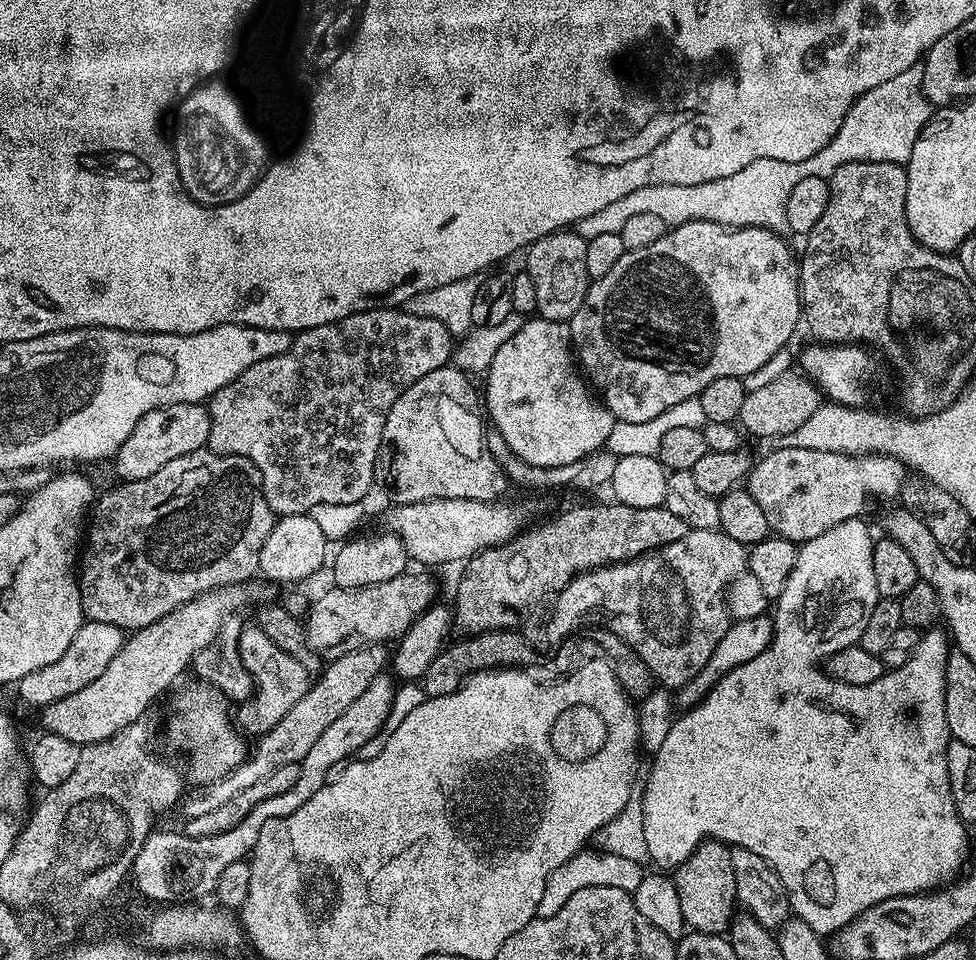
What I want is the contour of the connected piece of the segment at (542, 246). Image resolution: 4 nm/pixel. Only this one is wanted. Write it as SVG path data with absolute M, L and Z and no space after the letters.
M576 230L551 232L549 236L538 238L528 245L528 277L534 282L534 291L538 297L536 312L541 320L571 321L573 314L582 306L588 293L589 279L586 270L587 239Z

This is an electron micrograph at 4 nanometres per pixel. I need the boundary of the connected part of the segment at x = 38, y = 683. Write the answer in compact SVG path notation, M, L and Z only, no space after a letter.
M93 620L81 624L78 634L74 634L74 642L66 646L66 654L62 654L58 662L50 662L50 666L42 666L42 670L34 670L34 674L26 674L26 678L19 680L21 698L28 704L43 706L82 690L82 686L90 686L90 682L94 682L94 678L98 678L98 674L110 666L110 661L114 654L118 654L125 639L125 633L118 626Z

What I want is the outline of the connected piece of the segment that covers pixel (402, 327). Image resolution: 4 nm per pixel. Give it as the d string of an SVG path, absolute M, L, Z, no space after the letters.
M381 306L378 308L367 308L364 312L355 312L346 318L342 318L338 322L330 322L326 326L314 326L310 330L299 333L293 339L291 348L288 351L278 354L274 358L266 358L262 362L254 362L254 366L250 366L250 370L246 370L242 374L238 374L238 378L234 382L230 382L226 386L222 386L222 390L218 390L207 401L206 407L210 414L210 438L207 442L207 447L211 451L216 452L220 456L245 456L250 462L254 462L254 466L258 466L260 477L262 478L262 490L266 502L270 506L270 510L277 517L281 516L303 516L311 513L314 506L322 506L326 502L358 502L365 499L369 494L368 491L372 488L372 479L376 476L376 464L378 468L378 457L382 452L382 441L384 438L384 427L386 426L386 414L390 414L390 406L394 406L394 402L398 402L398 398L409 386L418 378L426 378L426 374L430 374L430 370L438 370L445 367L453 359L454 356L454 337L446 330L446 326L442 326L442 322L434 322L434 318L414 318L414 314L405 312L396 306Z

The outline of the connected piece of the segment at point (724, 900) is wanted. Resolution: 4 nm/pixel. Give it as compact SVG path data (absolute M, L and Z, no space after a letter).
M705 840L675 869L673 878L678 890L685 925L695 932L721 935L731 925L736 912L736 886L731 847L718 840Z

